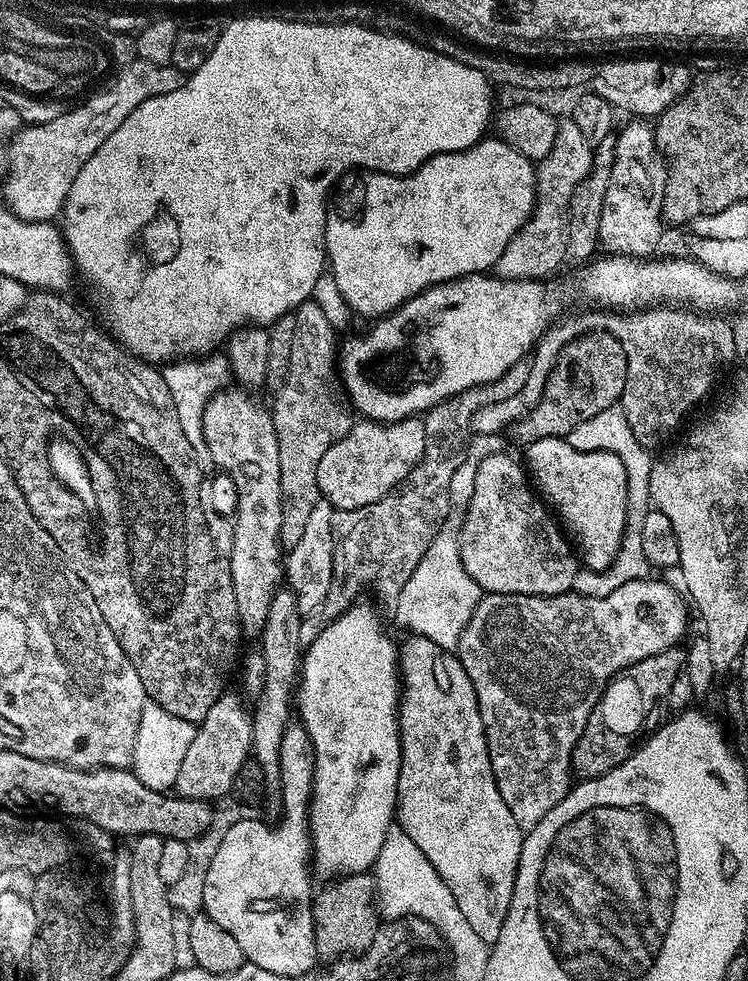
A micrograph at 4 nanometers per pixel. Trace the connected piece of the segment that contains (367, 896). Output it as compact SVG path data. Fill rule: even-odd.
M351 872L348 876L333 879L324 889L315 893L312 902L312 913L314 914L314 938L316 939L316 955L325 961L335 962L346 956L354 956L365 952L379 930L382 917L376 903L376 878L368 872Z

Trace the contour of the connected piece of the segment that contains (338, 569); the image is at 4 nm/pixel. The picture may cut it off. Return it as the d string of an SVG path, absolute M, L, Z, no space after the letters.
M521 362L510 366L502 378L498 378L489 384L482 384L479 388L471 388L465 392L458 392L450 399L435 404L423 417L426 428L426 446L418 465L414 466L410 474L403 479L398 487L392 489L377 502L367 506L358 507L355 510L335 509L332 513L332 537L334 538L334 562L332 563L332 581L330 582L330 594L326 594L326 602L322 609L325 621L341 616L351 604L361 599L360 591L369 584L376 591L376 596L382 603L392 606L402 593L402 588L414 573L418 562L429 549L439 531L442 530L449 513L453 511L454 498L450 494L450 478L454 478L454 470L458 470L461 460L466 455L466 445L470 439L470 429L474 414L478 414L480 408L494 402L509 400L521 395L531 378L532 372L527 368L527 363Z

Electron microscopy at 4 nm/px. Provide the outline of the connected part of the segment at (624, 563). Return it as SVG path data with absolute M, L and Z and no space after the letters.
M607 408L602 414L594 414L594 418L586 418L581 424L573 424L566 439L574 450L587 452L609 452L622 458L622 466L626 468L626 490L628 491L628 525L622 534L622 546L614 558L614 562L601 572L577 571L572 591L596 598L605 596L618 586L626 586L626 582L646 580L650 576L650 566L646 562L646 553L642 550L642 522L650 510L650 470L654 463L654 456L649 449L640 445L640 440L634 438L634 430L630 430L630 422L626 418L623 408Z

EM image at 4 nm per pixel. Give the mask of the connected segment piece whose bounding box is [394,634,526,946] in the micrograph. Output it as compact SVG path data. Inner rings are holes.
M413 634L407 638L409 640L398 648L402 687L400 769L394 820L402 826L402 830L406 830L406 834L410 834L418 850L430 858L430 866L434 866L442 882L450 886L450 894L454 894L454 902L458 902L458 910L462 910L466 922L470 922L478 938L490 946L498 942L502 922L506 922L506 914L510 910L510 898L514 898L514 882L526 832L518 826L518 822L514 822L502 794L498 794L498 782L490 762L478 698L459 655L436 645L430 638Z

